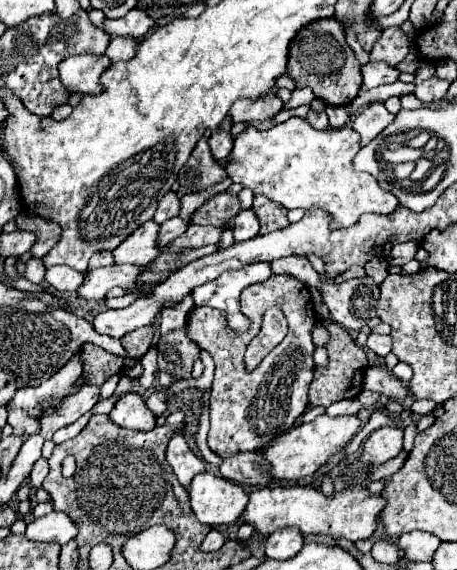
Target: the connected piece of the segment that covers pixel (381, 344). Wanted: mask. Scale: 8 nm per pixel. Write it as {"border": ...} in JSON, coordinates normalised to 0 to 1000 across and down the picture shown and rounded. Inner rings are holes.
{"border":[[[814,584],[805,591],[805,612],[814,612],[823,623],[832,626],[845,626],[853,616],[858,616],[858,591],[853,588],[823,588]]]}

